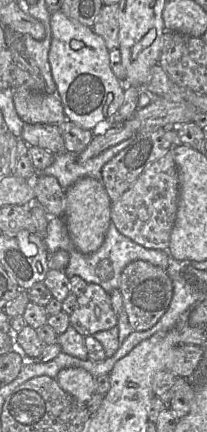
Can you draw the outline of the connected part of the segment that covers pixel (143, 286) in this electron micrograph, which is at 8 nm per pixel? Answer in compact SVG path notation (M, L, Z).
M147 261L129 263L120 275L119 290L123 297L124 309L133 331L152 328L167 311L173 296L173 285L167 272Z

